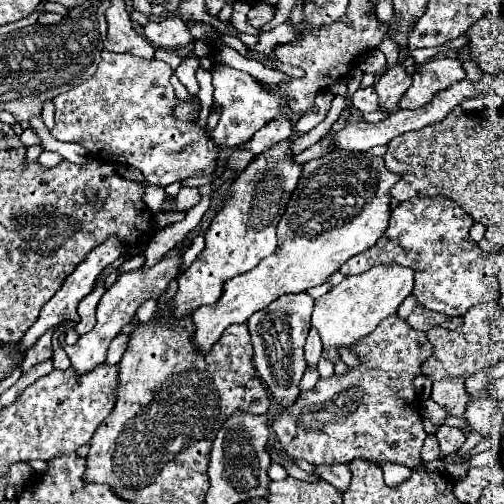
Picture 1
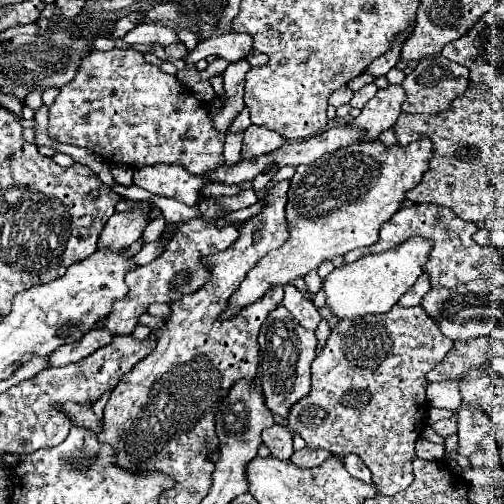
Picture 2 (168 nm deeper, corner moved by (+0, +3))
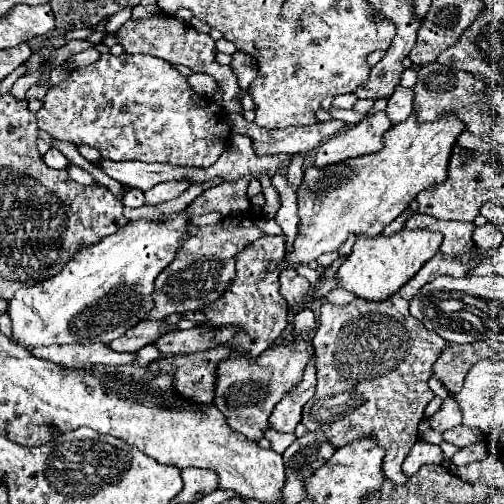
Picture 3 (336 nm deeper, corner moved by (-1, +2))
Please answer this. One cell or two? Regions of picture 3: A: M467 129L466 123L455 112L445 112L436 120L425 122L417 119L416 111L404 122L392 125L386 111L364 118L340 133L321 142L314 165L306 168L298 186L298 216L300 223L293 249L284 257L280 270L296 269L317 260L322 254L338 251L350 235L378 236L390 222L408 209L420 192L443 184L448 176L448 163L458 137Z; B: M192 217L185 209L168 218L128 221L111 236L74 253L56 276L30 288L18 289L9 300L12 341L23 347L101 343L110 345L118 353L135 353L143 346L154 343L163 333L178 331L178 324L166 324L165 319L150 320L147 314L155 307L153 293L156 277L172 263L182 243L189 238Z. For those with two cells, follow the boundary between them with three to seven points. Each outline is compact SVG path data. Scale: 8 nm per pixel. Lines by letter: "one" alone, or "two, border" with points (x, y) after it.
A: two, border (392, 125), (382, 137), (382, 147), (374, 153), (344, 159), (326, 167), (313, 166)
B: two, border (147, 319), (134, 324), (125, 334), (114, 339), (110, 344)

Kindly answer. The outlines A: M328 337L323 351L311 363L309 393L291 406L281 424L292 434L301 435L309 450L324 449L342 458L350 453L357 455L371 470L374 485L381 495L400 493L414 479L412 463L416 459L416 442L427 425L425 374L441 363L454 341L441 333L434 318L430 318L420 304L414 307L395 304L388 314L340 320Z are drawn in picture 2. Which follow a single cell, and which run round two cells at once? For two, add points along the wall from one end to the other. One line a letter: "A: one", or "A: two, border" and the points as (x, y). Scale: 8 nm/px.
A: one

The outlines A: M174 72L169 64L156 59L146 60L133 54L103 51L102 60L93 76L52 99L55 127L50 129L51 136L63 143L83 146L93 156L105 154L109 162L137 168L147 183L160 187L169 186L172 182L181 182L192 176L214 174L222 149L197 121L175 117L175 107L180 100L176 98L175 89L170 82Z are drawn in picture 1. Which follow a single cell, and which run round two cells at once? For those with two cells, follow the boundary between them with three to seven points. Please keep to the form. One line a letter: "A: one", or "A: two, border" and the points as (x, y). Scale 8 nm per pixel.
A: one

